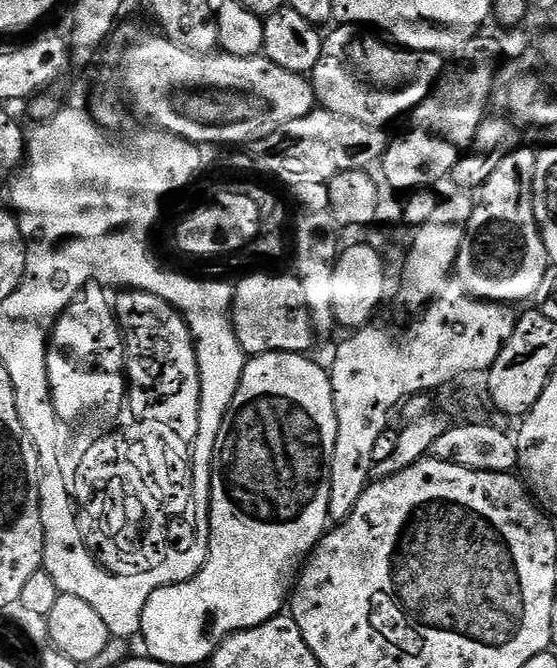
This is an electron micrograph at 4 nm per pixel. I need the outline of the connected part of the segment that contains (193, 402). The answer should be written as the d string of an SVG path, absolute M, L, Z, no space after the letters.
M123 289L115 296L113 309L124 340L126 404L130 416L157 421L187 444L198 434L197 406L201 380L196 345L176 308L157 295L140 289Z

